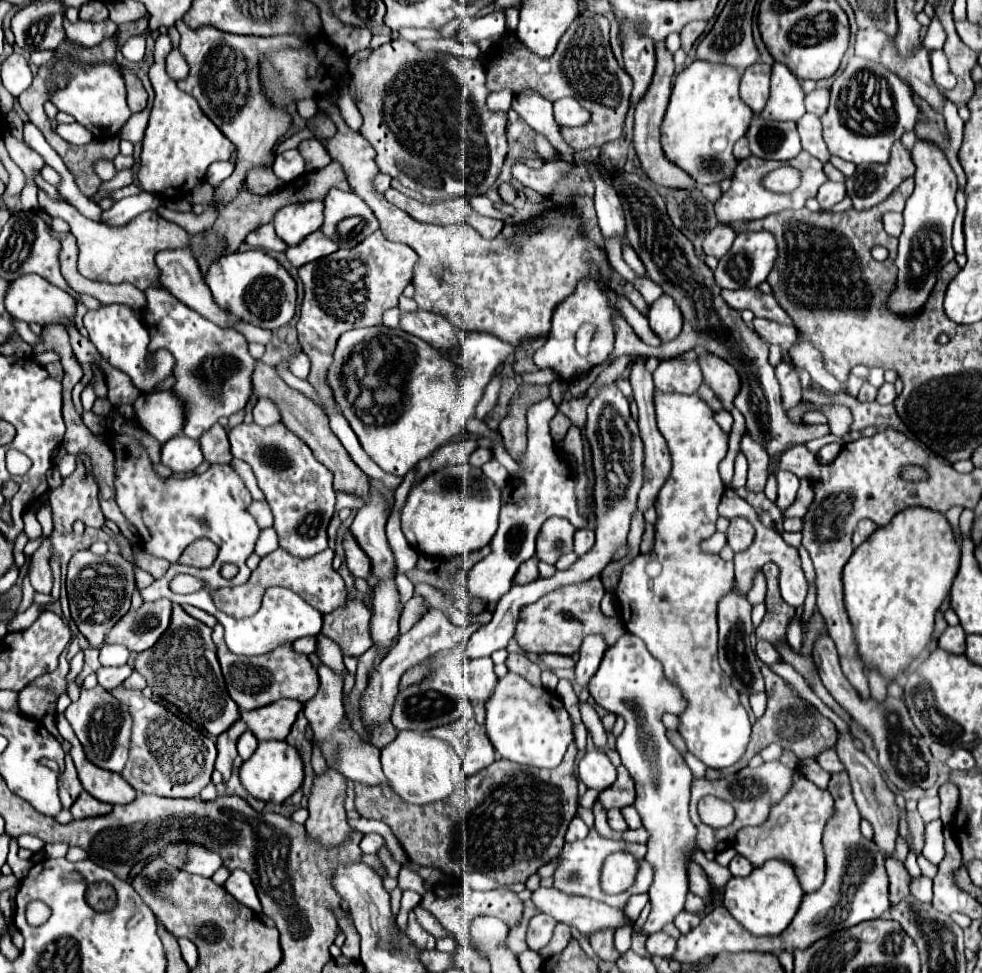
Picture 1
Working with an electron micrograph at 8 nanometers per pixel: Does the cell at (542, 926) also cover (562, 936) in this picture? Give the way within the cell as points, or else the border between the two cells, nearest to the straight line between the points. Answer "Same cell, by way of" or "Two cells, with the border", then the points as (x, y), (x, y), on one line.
Two cells, with the border (540, 952), (544, 950), (544, 948), (546, 948), (548, 944), (551, 942), (551, 939), (554, 935), (554, 930), (556, 929), (558, 922)

